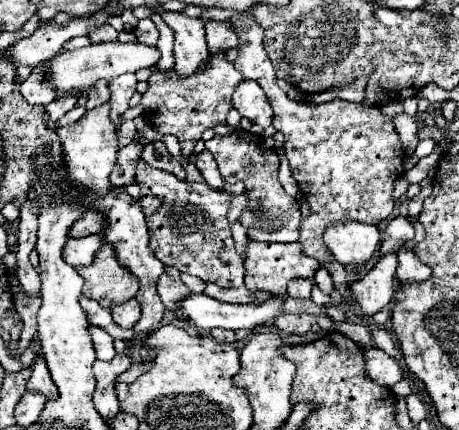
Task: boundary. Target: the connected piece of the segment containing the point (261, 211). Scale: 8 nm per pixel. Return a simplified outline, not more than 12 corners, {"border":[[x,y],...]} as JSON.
{"border":[[249,131],[205,149],[249,195],[247,237],[293,243],[301,211],[281,187],[279,157]]}

